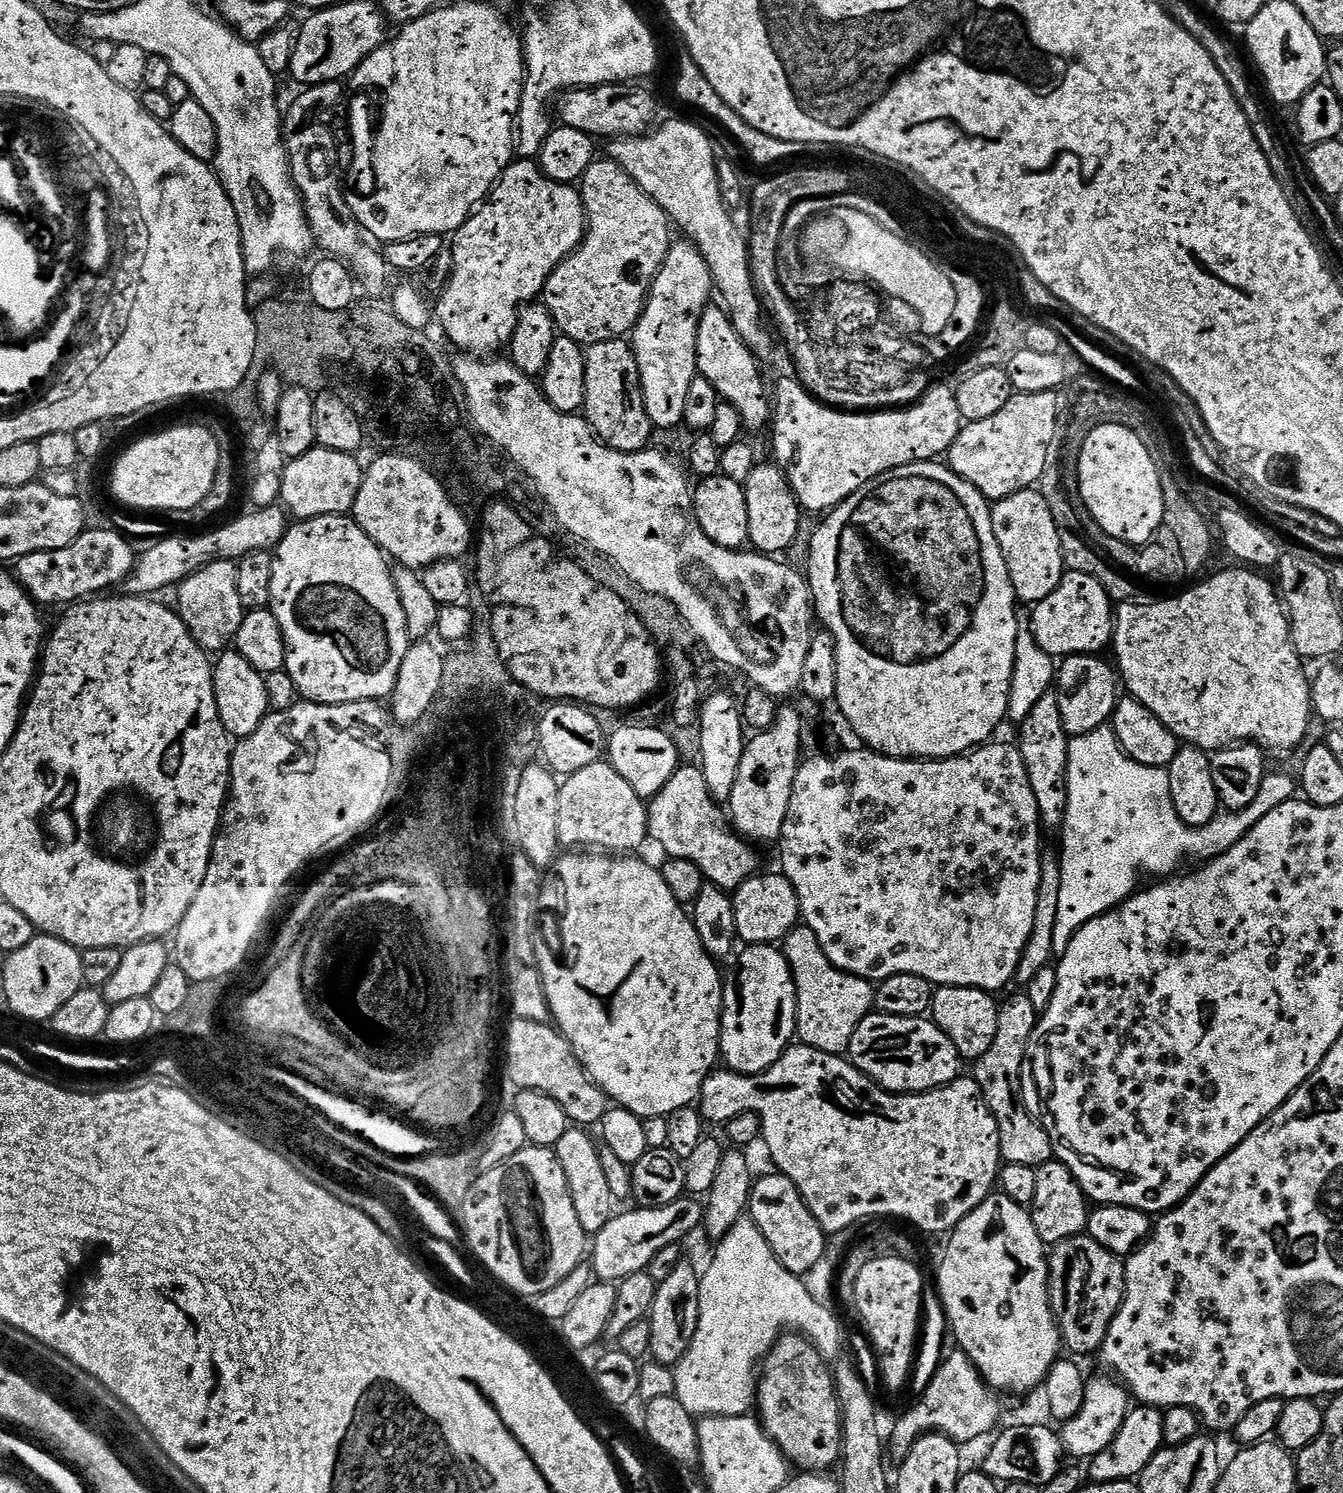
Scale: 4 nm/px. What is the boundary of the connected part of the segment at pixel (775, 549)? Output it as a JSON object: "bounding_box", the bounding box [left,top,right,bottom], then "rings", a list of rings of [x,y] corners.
{"bounding_box":[743,463,802,554],"rings":[[[757,463],[750,478],[743,483],[746,496],[746,518],[748,519],[748,544],[761,554],[784,554],[788,552],[798,533],[798,522],[802,515],[800,503],[788,477],[775,463]]]}

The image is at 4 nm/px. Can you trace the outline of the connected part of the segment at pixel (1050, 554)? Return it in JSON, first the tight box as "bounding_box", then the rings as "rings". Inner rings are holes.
{"bounding_box":[991,490,1065,606],"rings":[[[1025,490],[1015,492],[1006,498],[995,501],[991,505],[992,525],[994,526],[994,538],[998,538],[998,546],[1002,550],[1002,558],[1006,558],[1006,570],[1010,574],[1010,582],[1016,591],[1017,601],[1024,606],[1034,606],[1042,602],[1058,586],[1058,582],[1065,574],[1064,559],[1062,558],[1062,546],[1060,545],[1061,525],[1056,524],[1056,516],[1048,505],[1048,500],[1040,490]]]}

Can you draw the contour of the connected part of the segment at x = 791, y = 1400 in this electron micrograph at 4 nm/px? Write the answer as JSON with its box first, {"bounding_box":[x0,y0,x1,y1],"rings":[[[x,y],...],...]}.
{"bounding_box":[754,1334,842,1473],"rings":[[[784,1334],[772,1345],[762,1361],[758,1372],[758,1383],[754,1397],[754,1408],[764,1432],[782,1450],[789,1465],[796,1464],[801,1473],[827,1473],[828,1468],[837,1467],[842,1456],[842,1417],[840,1414],[840,1398],[836,1395],[834,1376],[827,1368],[825,1357],[805,1336]]]}

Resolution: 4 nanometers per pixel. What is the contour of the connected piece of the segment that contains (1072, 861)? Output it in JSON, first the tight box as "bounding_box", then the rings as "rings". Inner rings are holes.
{"bounding_box":[1053,726,1218,954],"rings":[[[1105,726],[1098,730],[1090,730],[1090,734],[1082,734],[1081,736],[1073,736],[1068,742],[1068,769],[1066,770],[1066,778],[1064,779],[1064,789],[1066,790],[1066,814],[1062,825],[1062,833],[1064,832],[1064,841],[1058,847],[1058,855],[1060,857],[1060,869],[1062,870],[1062,891],[1058,893],[1058,916],[1054,918],[1054,946],[1053,953],[1059,954],[1066,950],[1066,946],[1070,942],[1070,938],[1074,938],[1074,934],[1086,922],[1093,920],[1095,916],[1100,916],[1104,912],[1110,912],[1113,908],[1124,903],[1133,892],[1137,891],[1140,875],[1143,872],[1149,872],[1150,875],[1156,876],[1152,878],[1164,878],[1169,874],[1175,873],[1176,868],[1183,860],[1196,860],[1207,862],[1217,855],[1218,848],[1212,845],[1212,840],[1208,837],[1210,834],[1208,828],[1191,828],[1189,824],[1183,824],[1178,818],[1178,814],[1172,805],[1170,794],[1166,790],[1166,784],[1163,779],[1160,780],[1156,774],[1146,774],[1146,770],[1138,762],[1134,762],[1128,755],[1124,753],[1119,742],[1116,741],[1116,733],[1111,727]]]}

